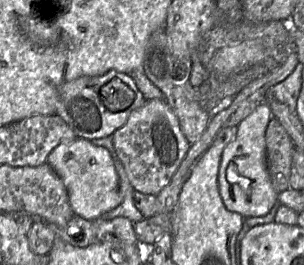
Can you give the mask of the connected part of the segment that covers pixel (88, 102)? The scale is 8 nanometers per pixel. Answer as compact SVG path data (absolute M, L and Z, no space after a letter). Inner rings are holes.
M109 70L99 76L81 76L72 81L64 83L59 92L59 102L57 104L56 115L60 116L74 131L76 138L94 140L112 136L116 130L121 128L129 118L131 112L140 108L145 103L145 98L138 89L134 79L125 73L116 70ZM113 79L118 79L126 84L134 93L132 104L125 110L112 112L103 104L100 90L104 84Z

